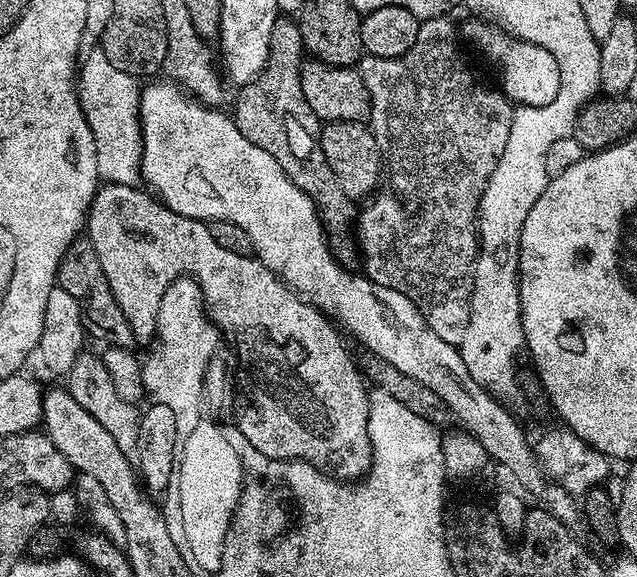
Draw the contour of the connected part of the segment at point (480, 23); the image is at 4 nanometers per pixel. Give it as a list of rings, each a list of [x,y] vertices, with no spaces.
[[[469,18],[465,25],[460,25],[459,32],[491,63],[497,64],[498,70],[501,71],[500,91],[504,92],[514,105],[547,106],[547,102],[551,102],[551,98],[559,94],[559,66],[553,55],[543,50],[543,46],[533,44],[524,38],[514,38],[502,31],[496,23],[485,18]]]

